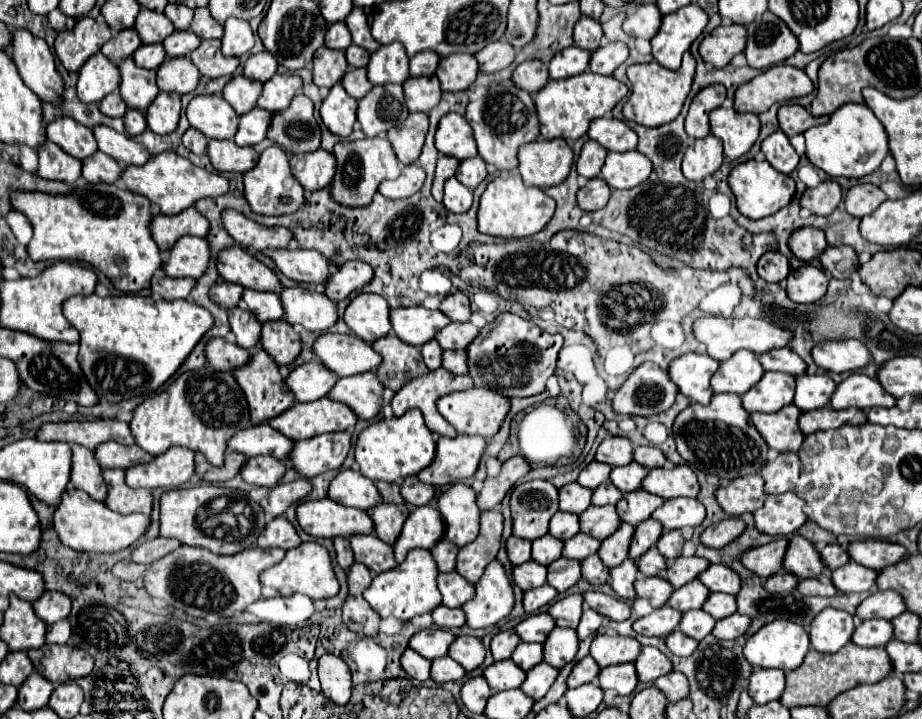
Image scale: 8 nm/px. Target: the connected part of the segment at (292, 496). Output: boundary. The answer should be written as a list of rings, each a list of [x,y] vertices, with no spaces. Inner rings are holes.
[[[296,480],[296,482],[290,482],[290,484],[278,484],[270,492],[270,498],[260,500],[260,506],[266,510],[268,518],[276,518],[276,516],[282,516],[292,504],[302,502],[310,492],[312,492],[312,484],[308,480]]]

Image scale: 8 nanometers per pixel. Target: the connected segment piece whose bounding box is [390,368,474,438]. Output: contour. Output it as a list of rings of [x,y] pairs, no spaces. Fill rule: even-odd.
[[[438,368],[436,372],[428,372],[428,376],[420,376],[408,382],[400,392],[396,392],[390,404],[392,404],[394,416],[402,416],[406,410],[412,410],[412,408],[420,410],[426,420],[426,426],[432,432],[454,438],[458,436],[458,432],[438,414],[436,402],[446,394],[468,390],[472,386],[474,382],[470,376],[456,376],[446,368]]]

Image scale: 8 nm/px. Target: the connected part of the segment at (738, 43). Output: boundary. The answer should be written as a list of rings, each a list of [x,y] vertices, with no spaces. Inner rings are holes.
[[[740,24],[730,26],[718,26],[710,34],[704,36],[700,42],[700,56],[704,62],[722,68],[726,66],[736,54],[744,50],[746,44],[746,32]]]

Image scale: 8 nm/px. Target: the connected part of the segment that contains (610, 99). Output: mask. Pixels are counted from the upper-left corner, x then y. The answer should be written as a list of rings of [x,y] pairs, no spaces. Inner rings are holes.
[[[590,70],[564,78],[564,80],[550,80],[540,92],[534,94],[536,114],[540,122],[540,134],[546,140],[564,138],[564,140],[578,140],[588,132],[588,124],[596,118],[608,116],[612,108],[628,94],[624,82],[618,82],[612,76],[600,76]]]

